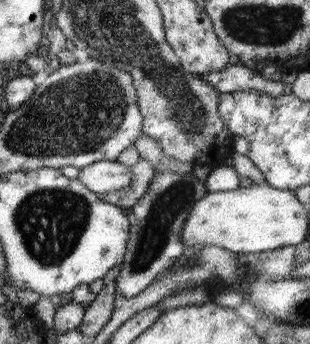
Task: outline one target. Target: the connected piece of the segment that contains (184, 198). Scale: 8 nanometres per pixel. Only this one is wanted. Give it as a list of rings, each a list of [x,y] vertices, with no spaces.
[[[163,170],[161,173],[155,173],[146,194],[140,198],[138,203],[127,210],[130,232],[122,262],[123,265],[116,277],[118,294],[125,296],[127,299],[140,294],[155,281],[160,273],[165,272],[169,266],[172,266],[184,254],[185,246],[181,241],[183,222],[190,214],[190,209],[207,193],[206,183],[194,177],[192,172],[180,174]]]

